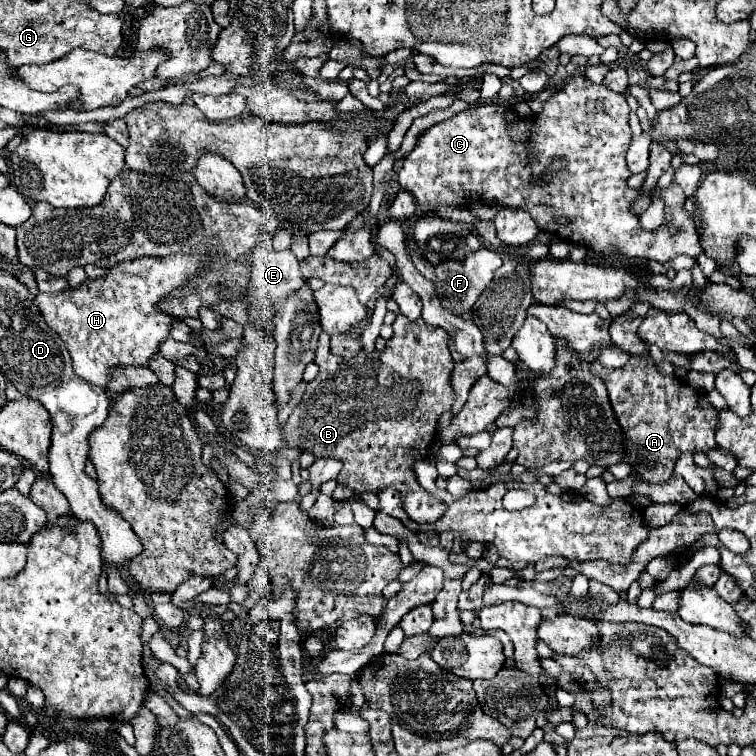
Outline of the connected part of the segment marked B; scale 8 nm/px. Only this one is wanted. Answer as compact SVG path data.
M398 313L392 329L394 335L390 341L386 341L384 351L374 349L366 353L362 349L350 359L332 355L328 349L330 335L322 333L314 357L320 373L306 385L300 403L282 425L282 435L286 445L298 447L302 453L310 453L316 459L336 457L342 461L344 467L338 475L338 485L352 489L356 497L362 497L366 491L378 495L386 487L394 487L404 495L404 509L408 517L417 523L430 523L444 513L444 502L422 491L416 481L414 465L430 455L430 445L434 445L438 431L438 417L442 411L452 407L454 397L450 393L450 369L454 367L454 361L448 349L448 333L442 327L426 325L422 317L410 321Z

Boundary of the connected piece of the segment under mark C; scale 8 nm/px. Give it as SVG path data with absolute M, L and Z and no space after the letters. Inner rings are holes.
M574 75L562 89L560 89L560 93L556 93L556 95L552 95L546 103L544 103L544 111L540 113L540 115L534 115L534 117L528 117L528 119L520 119L518 123L506 123L504 121L504 109L512 109L514 107L514 101L510 101L510 103L506 103L506 105L476 105L476 107L470 107L470 109L466 109L466 111L462 111L462 113L456 113L454 117L450 117L450 119L446 119L446 121L442 121L442 123L436 123L436 125L432 125L428 131L424 131L422 135L420 135L420 139L416 141L416 147L412 149L412 153L409 153L404 159L402 169L398 172L398 183L400 184L402 189L406 191L410 191L414 197L416 197L416 201L418 201L418 205L420 205L420 209L424 211L424 213L434 213L438 207L442 207L442 205L454 205L454 207L466 207L466 205L470 205L470 203L476 203L476 201L480 201L480 203L488 203L488 205L492 205L492 203L498 203L498 205L506 205L506 207L520 207L520 209L526 209L536 221L538 221L538 227L542 229L542 231L548 231L548 233L556 233L560 239L568 239L568 241L572 241L572 243L578 243L578 245L586 245L586 247L592 247L594 251L610 251L610 247L616 247L624 257L638 257L638 259L654 259L654 261L658 261L658 263L668 263L670 259L674 259L676 255L688 255L688 257L692 257L692 259L698 259L698 255L702 253L702 247L700 247L700 243L698 243L698 231L696 231L696 223L692 221L692 217L684 211L684 203L686 203L686 195L682 193L682 189L678 189L678 185L670 185L666 191L664 191L664 201L666 201L666 221L664 221L664 225L662 227L658 227L658 229L654 229L654 231L644 231L642 227L640 227L640 221L638 221L638 217L636 215L632 215L630 213L630 201L634 201L634 197L636 197L636 191L634 189L628 189L626 187L626 179L630 177L630 171L626 169L626 161L624 161L624 155L626 155L626 151L624 149L628 149L628 145L630 145L630 141L632 141L632 131L630 131L630 123L628 123L628 115L630 115L630 107L628 107L628 103L626 103L626 99L624 99L624 95L618 95L618 93L614 93L614 91L610 91L610 89L606 89L604 85L594 85L594 83L590 83L586 77L582 77L582 75ZM552 157L566 157L568 159L568 167L560 173L560 175L550 175L548 173L548 163L550 163L550 159ZM548 173L548 177L550 177L550 181L548 181L548 185L540 185L540 187L536 187L536 183L538 181L542 181L542 175L546 175Z

